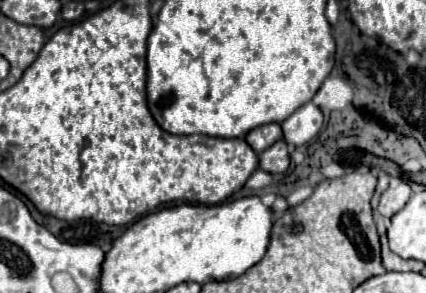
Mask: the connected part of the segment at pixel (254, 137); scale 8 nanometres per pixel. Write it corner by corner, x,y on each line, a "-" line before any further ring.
263,124
263,126
257,126
253,128
245,140
249,142
249,146
261,154
265,148
269,148
273,142
281,140
283,138
283,132
281,132
281,126
279,124

